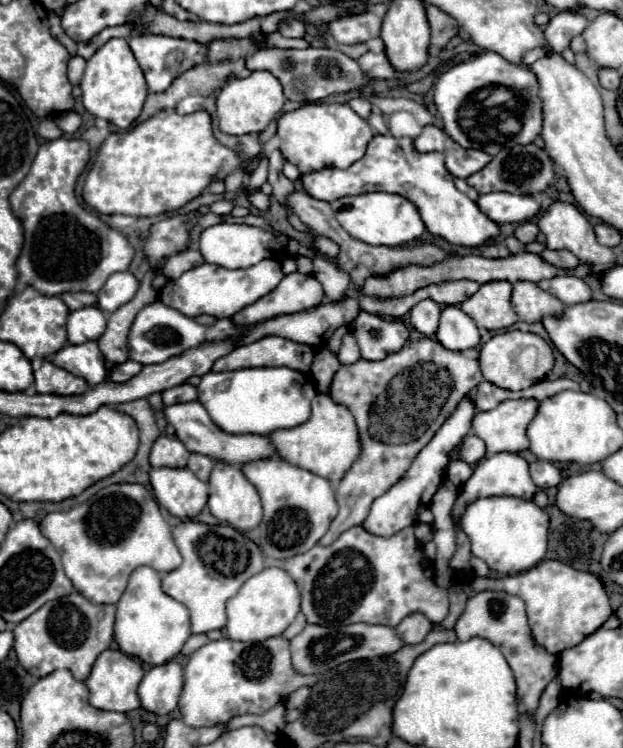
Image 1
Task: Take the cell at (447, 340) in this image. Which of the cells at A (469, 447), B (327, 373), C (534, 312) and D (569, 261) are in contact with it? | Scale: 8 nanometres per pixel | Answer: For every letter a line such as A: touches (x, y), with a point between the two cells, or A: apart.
A: apart
B: apart
C: apart
D: apart

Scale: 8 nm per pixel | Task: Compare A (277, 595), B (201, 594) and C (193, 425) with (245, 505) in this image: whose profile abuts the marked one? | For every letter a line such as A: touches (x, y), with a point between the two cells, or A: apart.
A: apart
B: touches (233, 527)
C: touches (228, 462)

